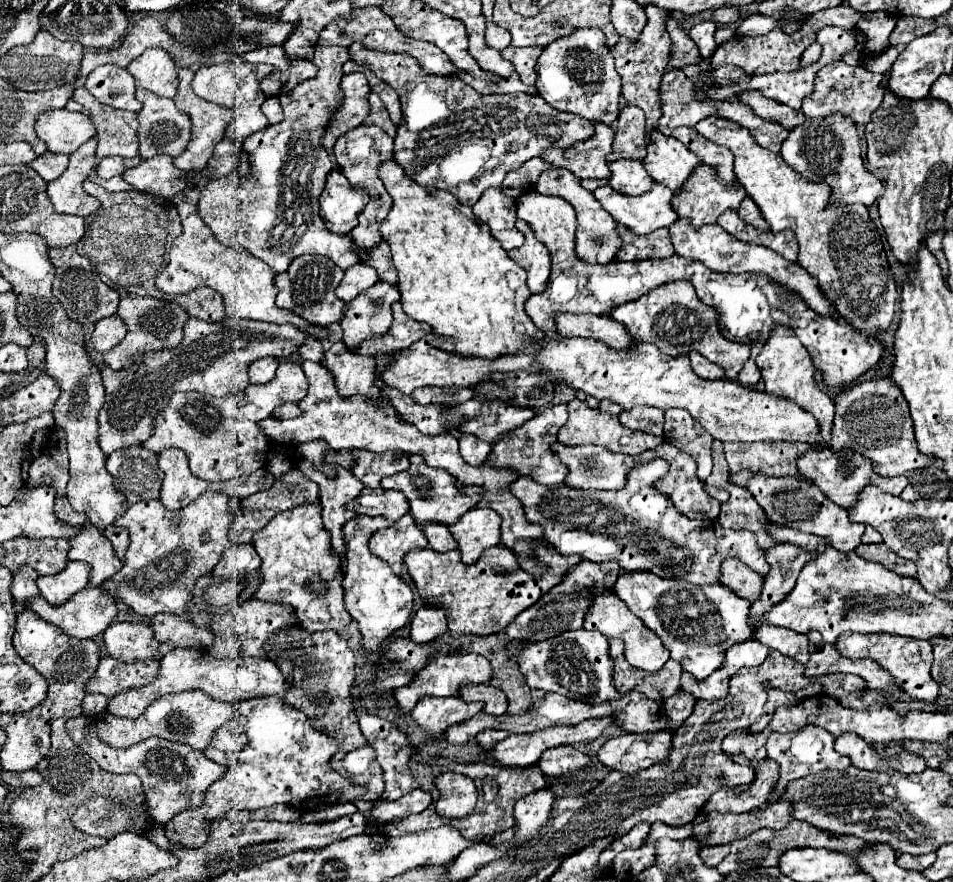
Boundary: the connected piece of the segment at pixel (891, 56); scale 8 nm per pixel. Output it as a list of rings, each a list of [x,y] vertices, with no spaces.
[[[897,44],[897,46],[889,46],[889,48],[885,48],[881,54],[877,54],[875,58],[871,56],[871,58],[867,58],[865,62],[863,62],[863,68],[865,70],[869,70],[869,72],[877,72],[877,74],[883,74],[883,72],[887,72],[889,68],[891,68],[891,64],[895,62],[895,58],[903,52],[903,44]]]

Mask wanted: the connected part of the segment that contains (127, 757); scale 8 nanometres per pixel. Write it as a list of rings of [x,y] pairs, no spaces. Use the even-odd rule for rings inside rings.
[[[89,716],[71,718],[65,722],[65,728],[69,736],[73,738],[73,742],[77,742],[77,746],[85,750],[103,770],[115,772],[115,774],[127,774],[127,772],[137,774],[141,778],[143,792],[147,796],[151,818],[155,818],[161,824],[167,824],[181,810],[201,806],[203,794],[209,788],[209,784],[213,784],[225,774],[225,766],[205,758],[203,752],[187,744],[169,742],[169,740],[161,740],[153,736],[129,748],[113,748],[97,736],[95,720]]]

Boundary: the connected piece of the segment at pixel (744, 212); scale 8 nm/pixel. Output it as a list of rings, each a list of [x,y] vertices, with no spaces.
[[[745,198],[745,200],[741,202],[737,214],[739,214],[739,218],[741,218],[745,224],[751,224],[753,228],[763,230],[763,232],[769,230],[769,226],[765,226],[765,220],[761,218],[761,212],[757,210],[757,204],[755,204],[751,198]]]

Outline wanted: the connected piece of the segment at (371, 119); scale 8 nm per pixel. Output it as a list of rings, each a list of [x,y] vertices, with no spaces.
[[[375,92],[369,94],[369,104],[371,104],[371,112],[369,112],[369,116],[365,118],[363,124],[379,126],[379,128],[385,130],[391,138],[395,138],[395,134],[397,134],[397,126],[393,126],[393,122],[391,122],[391,118],[389,118],[389,114],[387,114],[383,102],[379,100],[379,96],[377,96]]]

